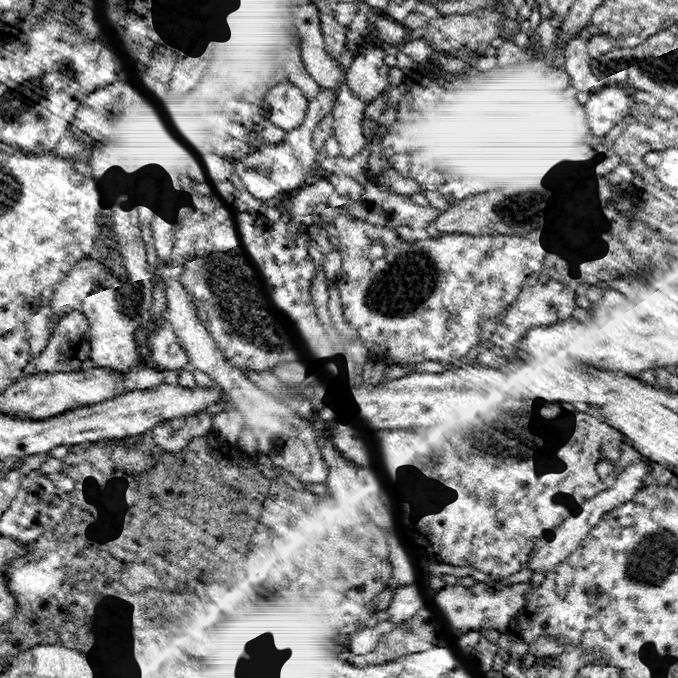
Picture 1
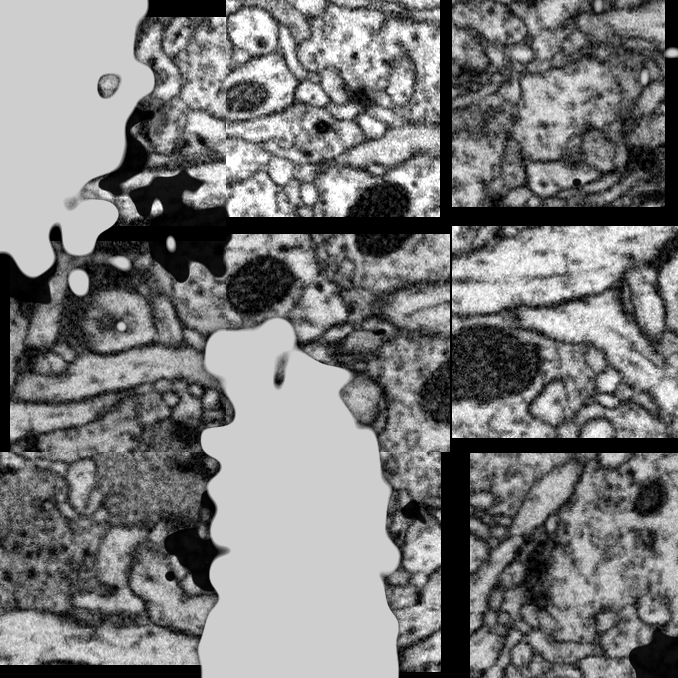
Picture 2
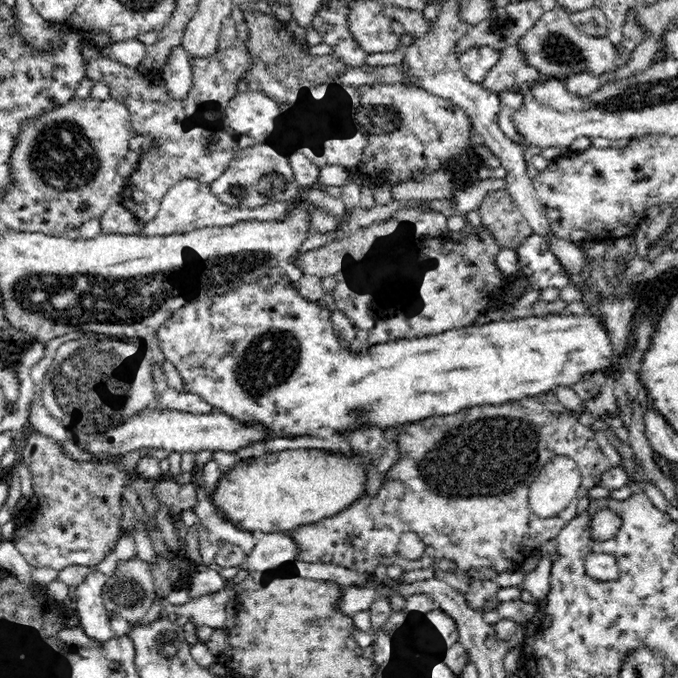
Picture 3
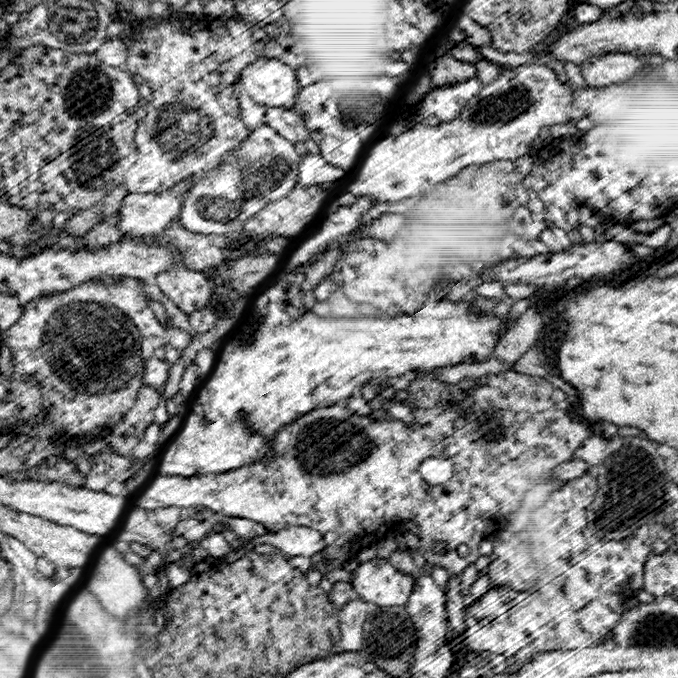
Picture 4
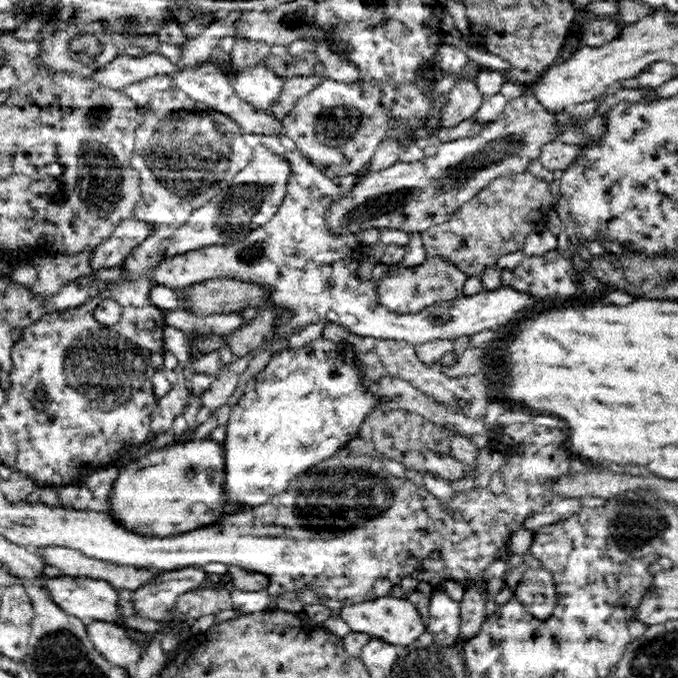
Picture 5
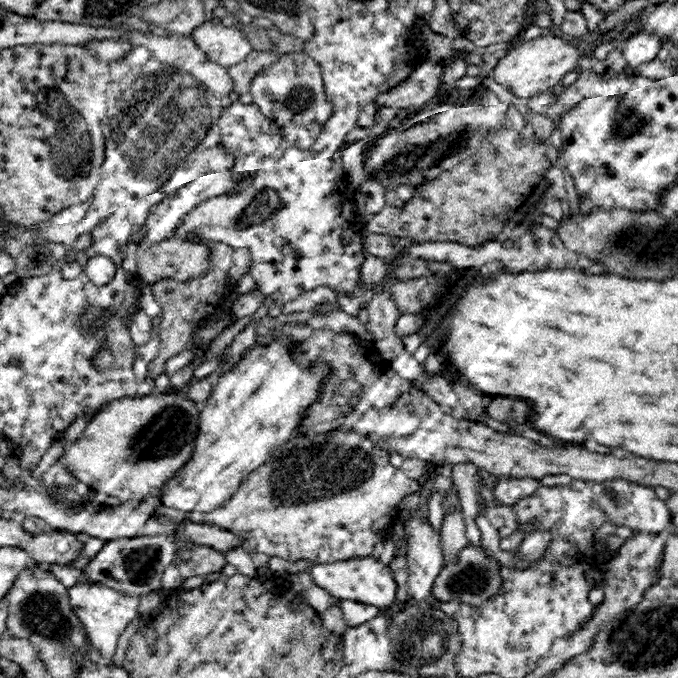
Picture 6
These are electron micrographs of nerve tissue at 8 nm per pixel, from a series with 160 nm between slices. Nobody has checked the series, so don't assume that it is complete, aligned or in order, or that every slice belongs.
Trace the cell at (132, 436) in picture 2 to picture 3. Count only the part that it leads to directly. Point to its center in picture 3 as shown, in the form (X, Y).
(76, 516)

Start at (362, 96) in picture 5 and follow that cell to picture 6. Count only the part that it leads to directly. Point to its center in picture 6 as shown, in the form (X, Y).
(292, 94)

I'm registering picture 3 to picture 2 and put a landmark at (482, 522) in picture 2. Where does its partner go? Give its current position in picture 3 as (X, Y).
(478, 595)

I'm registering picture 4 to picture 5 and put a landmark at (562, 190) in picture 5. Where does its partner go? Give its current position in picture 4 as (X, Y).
(529, 171)

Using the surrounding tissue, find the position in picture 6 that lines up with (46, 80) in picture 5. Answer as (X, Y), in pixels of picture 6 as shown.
(26, 42)

